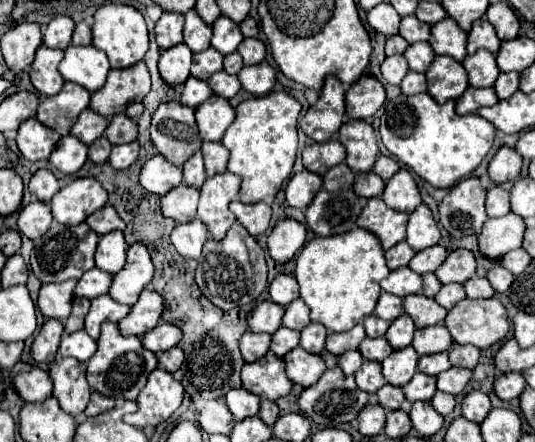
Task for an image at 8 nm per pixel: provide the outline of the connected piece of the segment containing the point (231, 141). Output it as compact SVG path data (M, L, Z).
M270 91L262 97L250 97L236 107L236 119L226 129L222 145L230 151L228 171L242 177L242 187L240 187L240 201L242 203L258 203L264 197L274 197L280 191L284 179L292 173L292 165L296 159L296 149L298 149L298 117L300 117L300 111L302 111L300 101L296 101L286 91Z

